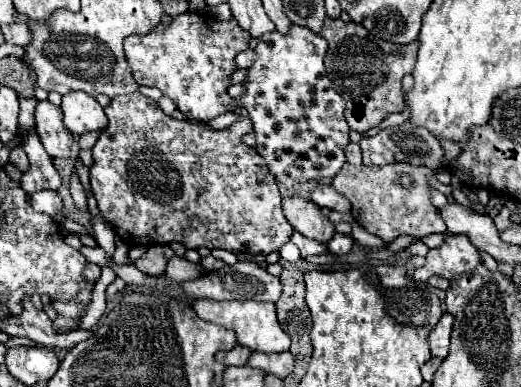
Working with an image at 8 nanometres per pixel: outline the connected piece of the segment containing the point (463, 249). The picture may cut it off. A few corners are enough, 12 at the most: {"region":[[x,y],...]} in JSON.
{"region":[[447,235],[413,271],[425,283],[433,275],[453,281],[483,263],[465,235]]}

